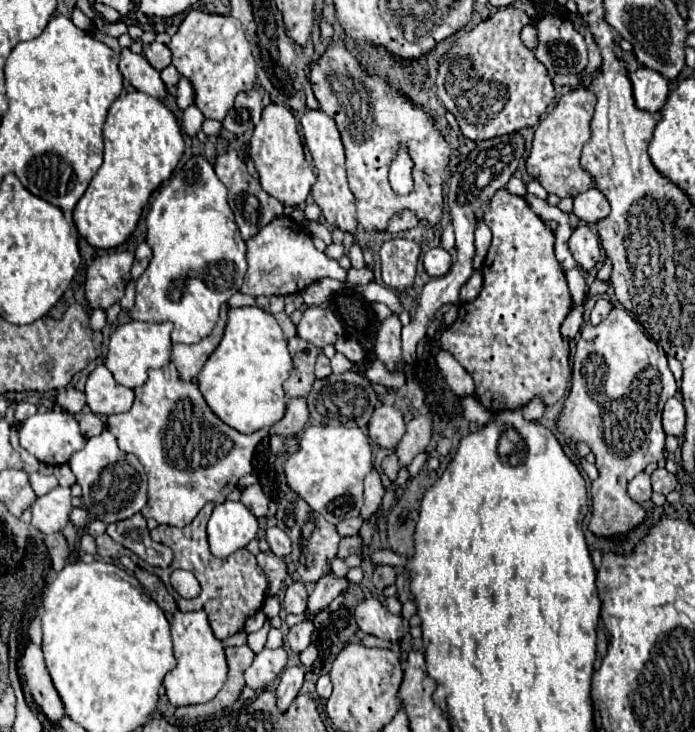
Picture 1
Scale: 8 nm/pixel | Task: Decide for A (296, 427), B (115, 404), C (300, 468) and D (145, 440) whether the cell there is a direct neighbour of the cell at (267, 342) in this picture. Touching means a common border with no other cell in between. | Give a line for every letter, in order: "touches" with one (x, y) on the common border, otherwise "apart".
A: touches (283, 415)
B: apart
C: apart
D: touches (219, 417)

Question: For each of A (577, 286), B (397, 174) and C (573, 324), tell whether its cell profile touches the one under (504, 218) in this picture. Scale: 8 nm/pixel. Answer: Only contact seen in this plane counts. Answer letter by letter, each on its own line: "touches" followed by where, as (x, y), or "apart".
A: touches (568, 290)
B: apart
C: touches (560, 327)

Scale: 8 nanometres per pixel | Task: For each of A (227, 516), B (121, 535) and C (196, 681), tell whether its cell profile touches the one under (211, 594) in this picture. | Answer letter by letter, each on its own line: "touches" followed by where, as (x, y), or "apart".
A: touches (208, 541)
B: touches (140, 557)
C: touches (207, 619)

